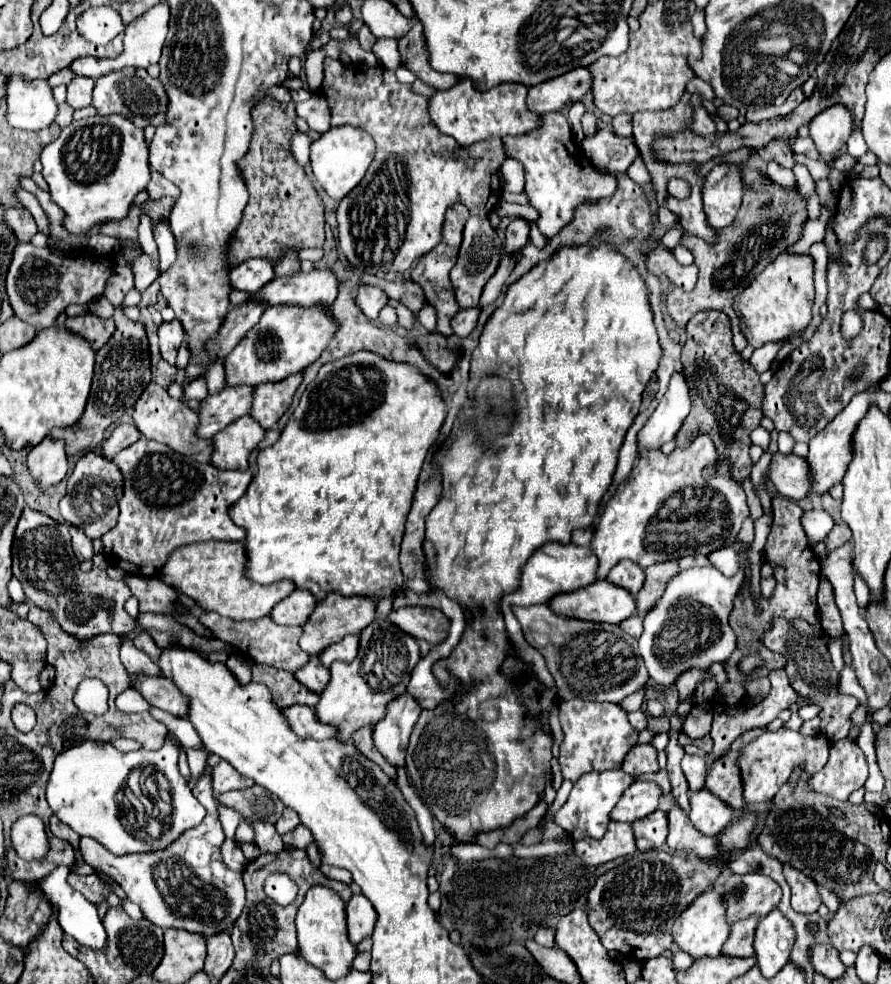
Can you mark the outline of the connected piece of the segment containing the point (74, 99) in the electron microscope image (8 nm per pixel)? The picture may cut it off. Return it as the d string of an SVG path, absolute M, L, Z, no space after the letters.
M74 77L68 83L68 97L66 103L74 109L84 109L92 105L92 87L94 87L94 79L88 77Z

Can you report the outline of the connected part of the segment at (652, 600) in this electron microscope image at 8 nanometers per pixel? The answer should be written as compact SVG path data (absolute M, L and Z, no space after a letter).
M676 561L656 563L656 565L646 567L644 573L646 573L644 587L636 595L636 613L640 617L644 617L658 603L658 599L664 595L666 583L670 581L670 577L674 577L678 573L678 563Z

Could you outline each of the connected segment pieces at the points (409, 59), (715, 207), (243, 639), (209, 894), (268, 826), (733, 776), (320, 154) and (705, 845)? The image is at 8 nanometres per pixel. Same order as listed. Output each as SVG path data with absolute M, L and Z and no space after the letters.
M414 23L414 27L408 31L406 37L398 41L398 51L402 59L402 67L410 69L420 81L434 89L448 89L452 87L458 77L450 73L438 73L428 65L428 55L426 55L426 43L422 35L422 23Z
M716 165L702 187L704 213L712 229L728 227L742 203L740 177L736 177L736 165Z
M202 613L200 623L206 629L210 629L218 639L234 645L238 651L248 655L254 663L264 663L264 665L294 673L296 669L300 669L310 659L298 647L302 627L280 627L280 625L274 625L274 621L270 617L262 617L258 621L232 621L232 619L220 617L218 613Z
M206 767L192 793L206 809L207 816L200 825L184 831L168 847L116 857L90 837L80 837L80 851L88 865L110 875L122 887L126 897L142 909L144 919L162 929L184 929L208 939L212 935L232 931L232 925L244 909L246 891L242 873L230 871L220 855L224 831L210 785L210 767Z
M256 821L256 823L252 823L252 829L254 829L254 845L258 845L260 851L274 855L274 853L280 853L284 849L282 837L272 823Z
M752 729L746 731L744 735L740 735L740 739L736 739L732 743L732 749L726 753L726 757L722 757L716 765L712 765L712 769L708 771L704 789L708 789L712 795L716 795L720 801L724 801L728 807L732 807L734 811L742 811L744 807L744 799L742 799L742 785L740 785L740 773L738 773L738 765L736 765L736 757L740 755L740 749L756 739L760 733L764 733L766 729Z
M332 127L330 131L322 133L318 141L310 145L310 165L312 173L322 185L322 189L332 197L332 199L344 199L364 177L368 165L374 159L374 141L368 133L362 129L352 129L352 127Z
M672 803L668 811L668 851L672 853L694 853L698 857L712 857L718 853L716 837L704 837L694 829L688 819L688 813L680 809L678 803Z

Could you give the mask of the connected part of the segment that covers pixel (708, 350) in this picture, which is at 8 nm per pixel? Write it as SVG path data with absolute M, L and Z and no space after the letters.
M700 311L686 325L686 345L682 347L682 367L684 377L690 389L692 409L690 417L682 423L676 433L676 445L688 447L692 437L698 433L706 433L712 437L716 451L724 453L730 461L730 475L734 481L744 483L750 477L752 459L748 449L752 445L750 433L760 425L764 385L760 383L758 373L742 361L740 353L734 351L730 321L720 311Z

